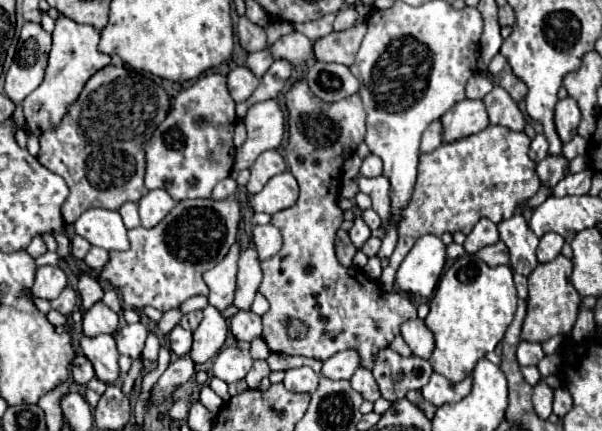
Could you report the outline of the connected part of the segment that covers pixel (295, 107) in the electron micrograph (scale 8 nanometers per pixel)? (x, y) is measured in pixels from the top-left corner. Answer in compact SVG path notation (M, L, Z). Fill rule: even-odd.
M299 81L287 93L287 109L289 109L289 145L285 149L285 159L289 171L299 183L299 199L293 207L283 209L273 215L271 223L283 235L283 249L261 263L263 281L259 285L259 293L263 293L271 305L271 309L263 315L263 339L273 353L283 355L303 355L319 361L329 359L337 351L357 349L361 357L361 367L373 369L373 353L377 349L389 347L395 335L399 335L401 323L417 317L417 307L399 293L387 293L379 287L379 283L367 279L357 269L345 269L335 257L335 233L343 223L343 211L337 205L339 197L339 175L345 159L353 155L357 145L365 139L365 109L359 95L347 97L341 101L341 109L329 109L329 103L315 97L305 81ZM291 319L303 321L307 327L305 337L291 339L287 333L287 325Z

